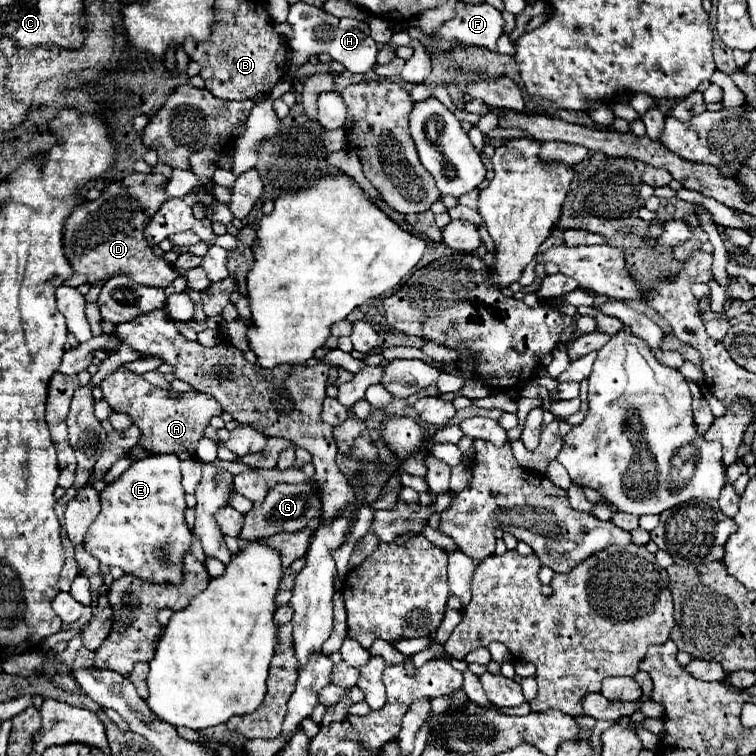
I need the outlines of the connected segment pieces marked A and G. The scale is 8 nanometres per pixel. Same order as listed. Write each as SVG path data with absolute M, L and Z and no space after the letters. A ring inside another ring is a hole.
M116 369L112 375L108 375L102 381L102 393L104 399L110 403L114 411L122 411L132 417L134 425L142 429L140 445L152 453L174 453L180 461L194 459L198 441L202 439L204 429L208 427L210 419L214 415L222 415L222 407L214 397L206 393L182 393L182 397L172 399L168 391L150 385L140 375L130 373L126 369ZM188 451L188 457L184 457Z
M278 483L276 487L272 487L266 495L266 499L260 505L254 505L248 513L246 513L246 521L244 527L240 531L240 539L244 541L256 541L262 537L270 537L276 533L296 533L300 529L304 529L312 519L316 519L320 513L320 501L318 501L318 493L316 487L312 483L308 485L286 485L286 483Z

